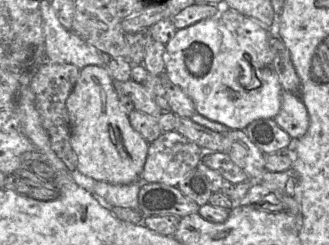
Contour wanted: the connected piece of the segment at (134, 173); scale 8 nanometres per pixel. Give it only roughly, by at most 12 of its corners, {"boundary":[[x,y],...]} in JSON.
{"boundary":[[106,66],[66,101],[80,173],[140,179],[149,143]]}

